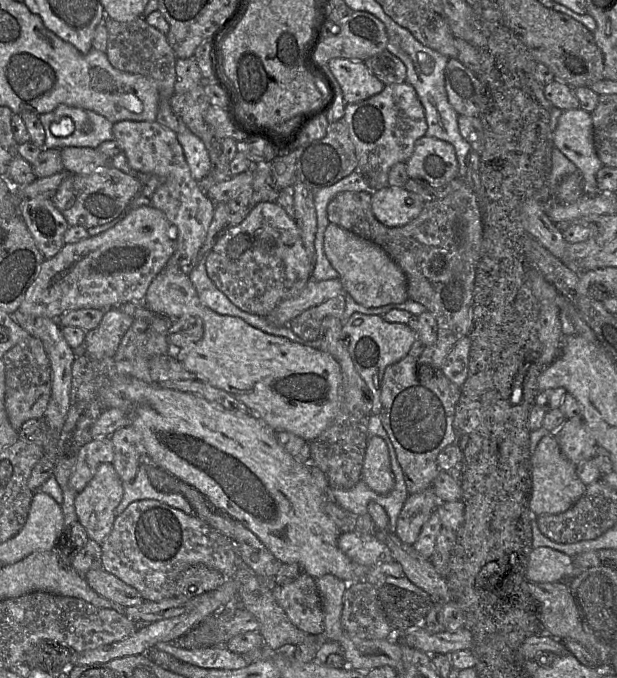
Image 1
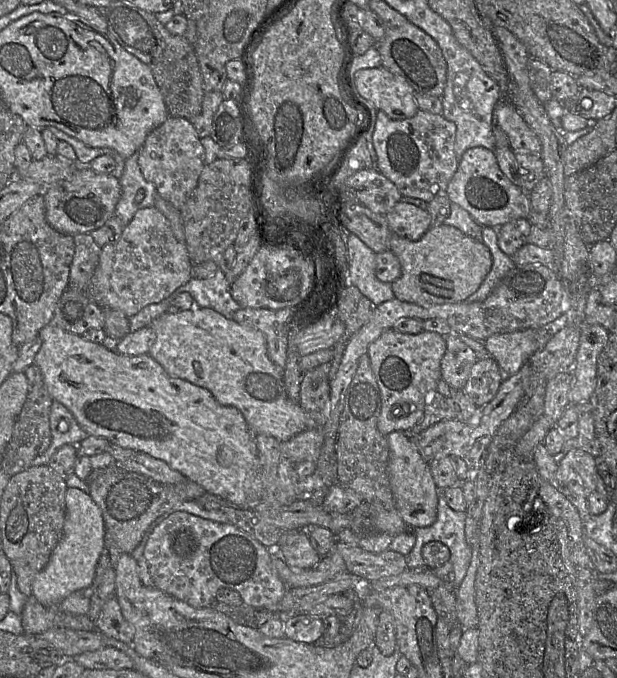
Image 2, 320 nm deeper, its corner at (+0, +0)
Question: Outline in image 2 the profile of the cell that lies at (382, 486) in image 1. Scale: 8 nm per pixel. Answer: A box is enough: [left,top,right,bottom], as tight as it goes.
[387,431,440,528]

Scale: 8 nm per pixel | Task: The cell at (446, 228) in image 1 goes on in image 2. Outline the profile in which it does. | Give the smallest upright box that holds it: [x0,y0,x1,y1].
[403,390,482,438]

